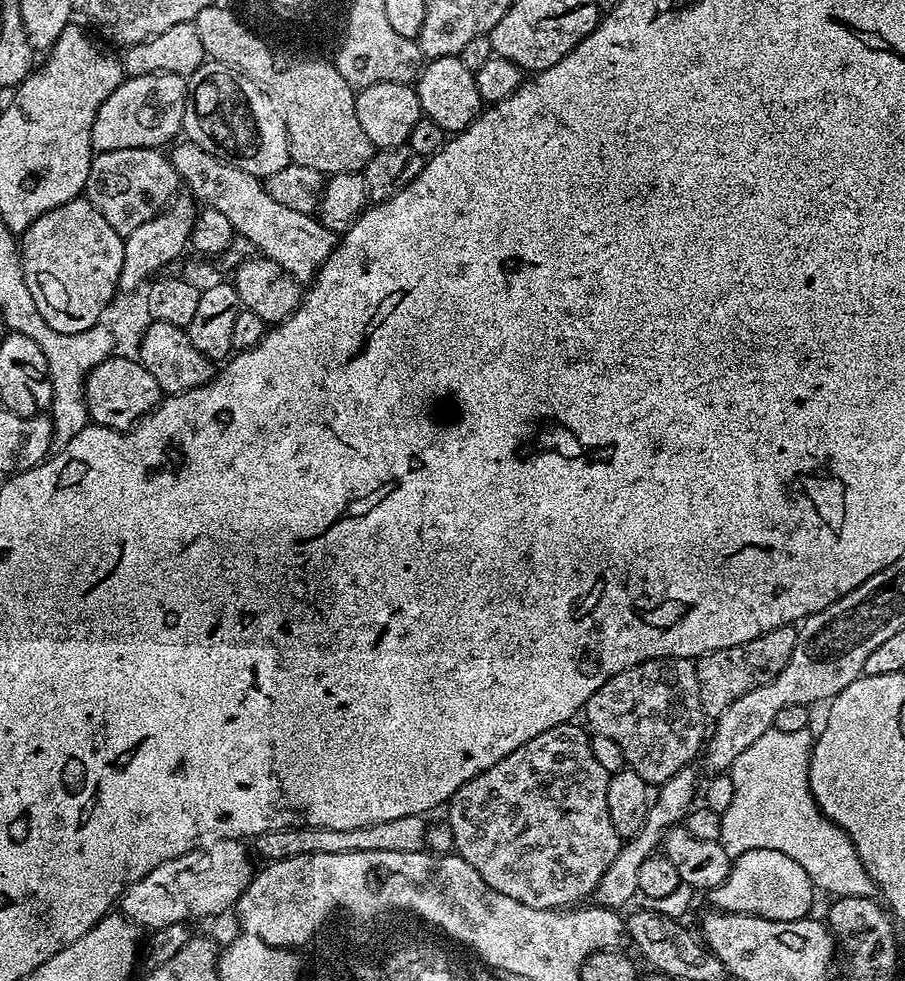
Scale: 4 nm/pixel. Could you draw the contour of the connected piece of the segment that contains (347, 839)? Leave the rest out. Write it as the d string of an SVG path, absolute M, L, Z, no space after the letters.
M406 816L400 818L390 818L386 822L374 822L370 826L358 826L354 830L328 830L326 828L282 828L276 830L266 830L254 837L251 841L250 848L257 857L261 856L261 861L271 862L273 860L289 860L291 856L298 854L346 854L347 852L365 852L366 850L402 850L403 852L418 852L421 851L422 845L426 840L426 822L424 816Z

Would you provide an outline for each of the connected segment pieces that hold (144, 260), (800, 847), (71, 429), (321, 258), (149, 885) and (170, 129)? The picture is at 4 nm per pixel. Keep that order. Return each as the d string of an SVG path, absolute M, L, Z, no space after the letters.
M184 194L181 200L173 199L159 215L153 217L152 220L142 222L138 230L124 237L124 261L118 285L121 293L137 291L141 285L161 273L164 270L162 268L166 267L171 260L182 255L184 248L186 252L190 244L192 222L198 215L197 208L197 201L191 195Z
M773 726L738 754L730 769L734 798L720 818L720 844L733 858L755 848L782 850L806 870L819 891L829 892L829 897L875 897L876 879L866 870L852 839L821 812L812 796L808 767L814 736L810 733L786 734Z
M100 323L78 334L62 334L48 324L42 336L34 338L33 341L38 342L38 350L42 350L46 358L48 378L52 382L52 403L50 405L52 435L57 441L63 442L74 438L74 434L87 428L90 423L88 408L84 405L84 379L98 362L113 355L112 338Z
M191 142L180 143L171 145L173 148L170 159L177 177L183 183L184 180L188 183L187 191L201 205L226 214L233 229L254 242L259 255L278 262L278 266L282 266L282 270L289 272L297 282L311 281L335 248L337 233L322 226L313 215L298 213L297 210L276 202L257 177L246 174L225 160L211 156L209 152L202 150L202 146Z
M239 839L213 840L178 858L162 862L150 870L150 874L125 888L118 901L119 911L148 930L216 916L227 908L229 911L254 875L253 857L249 849L240 844L243 843Z
M151 72L124 78L97 110L92 124L91 147L96 152L159 149L164 146L160 144L175 141L184 127L184 107L189 91L189 81L173 72Z

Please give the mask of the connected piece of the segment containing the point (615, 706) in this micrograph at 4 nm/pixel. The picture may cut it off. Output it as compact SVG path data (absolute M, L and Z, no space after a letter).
M675 658L669 660L644 660L640 664L630 666L626 670L622 670L618 674L614 674L605 684L598 686L598 690L594 690L594 694L590 694L586 705L586 713L588 712L588 720L593 725L595 731L606 734L606 738L614 738L614 742L618 742L618 746L624 755L624 763L629 768L633 768L640 777L645 780L649 786L659 786L664 784L670 778L674 778L674 774L678 774L684 768L689 767L693 763L692 759L701 755L702 749L706 743L706 717L702 710L702 702L698 694L698 674L696 666L692 660L677 660Z

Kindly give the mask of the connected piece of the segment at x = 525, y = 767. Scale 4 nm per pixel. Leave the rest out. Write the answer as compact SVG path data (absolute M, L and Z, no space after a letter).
M576 722L554 726L506 754L506 758L452 795L446 808L446 823L452 832L453 849L498 894L506 894L514 902L557 910L575 905L595 891L622 847L622 838L614 830L614 822L610 822L610 806L606 806L609 775L602 762L594 758L587 731L584 733Z

